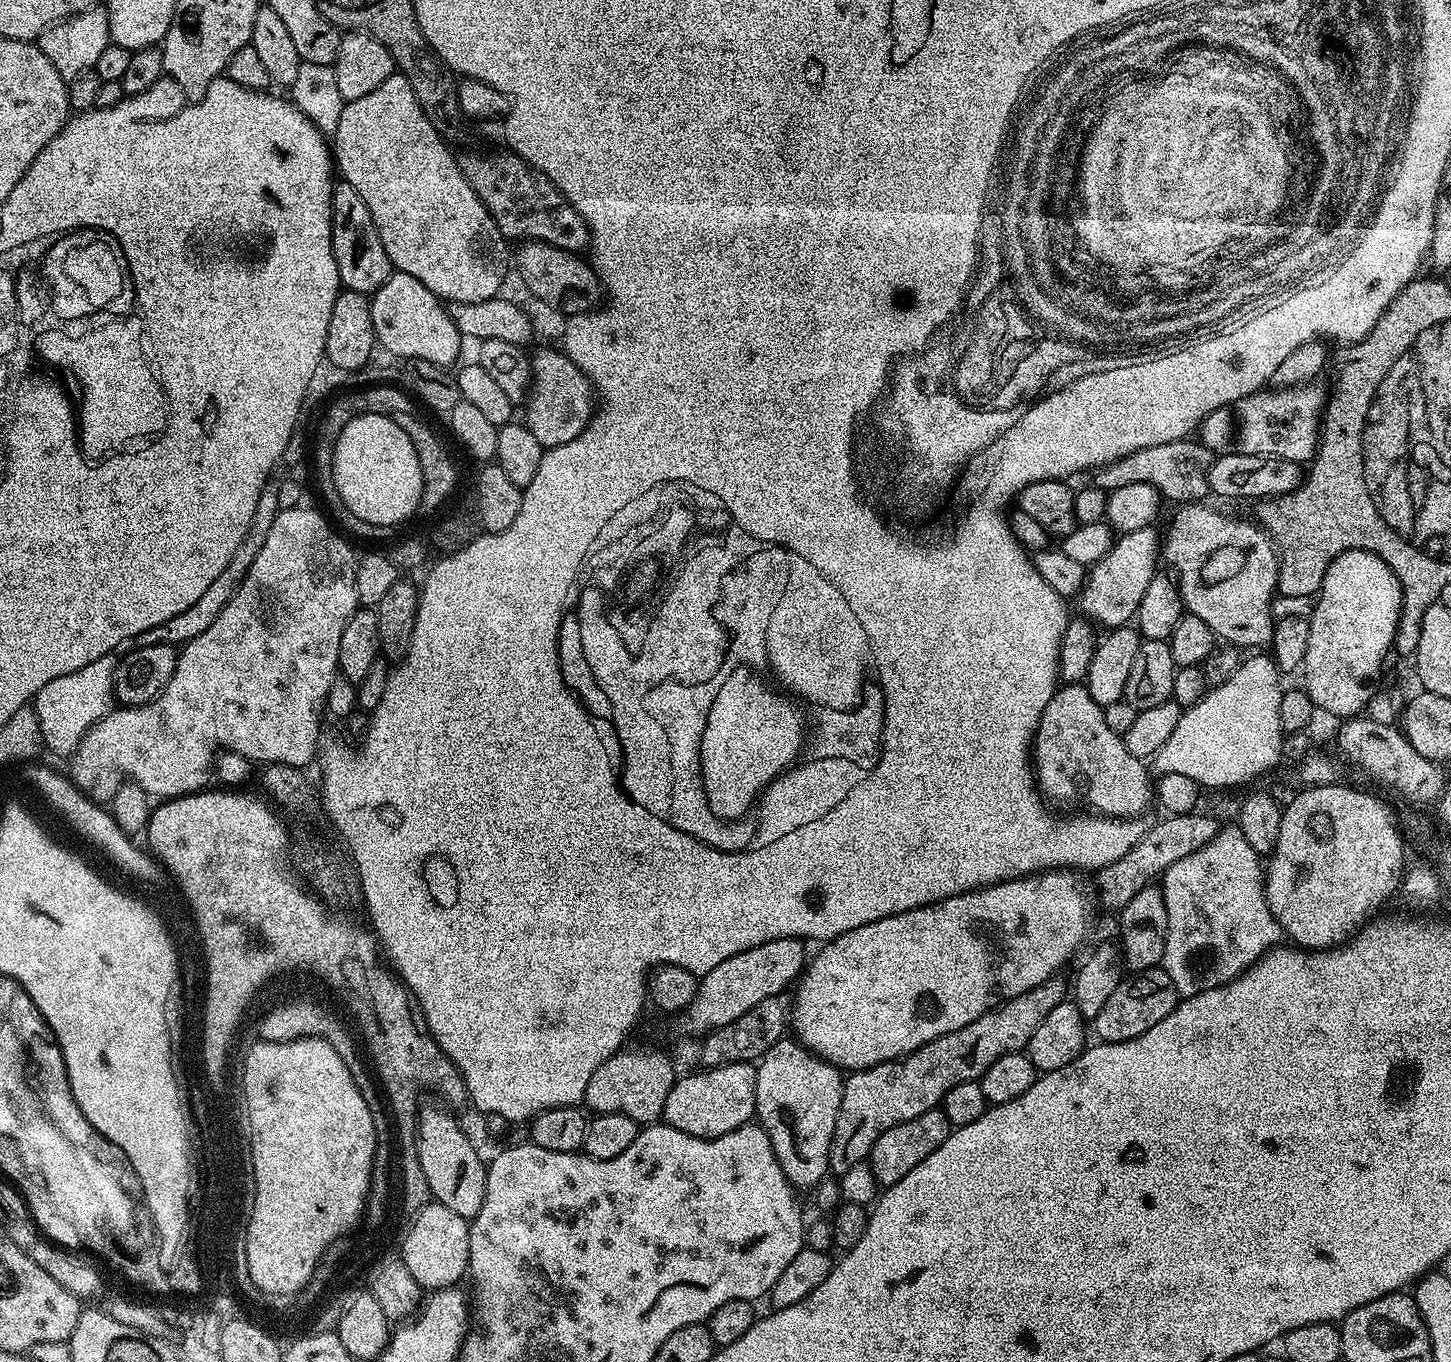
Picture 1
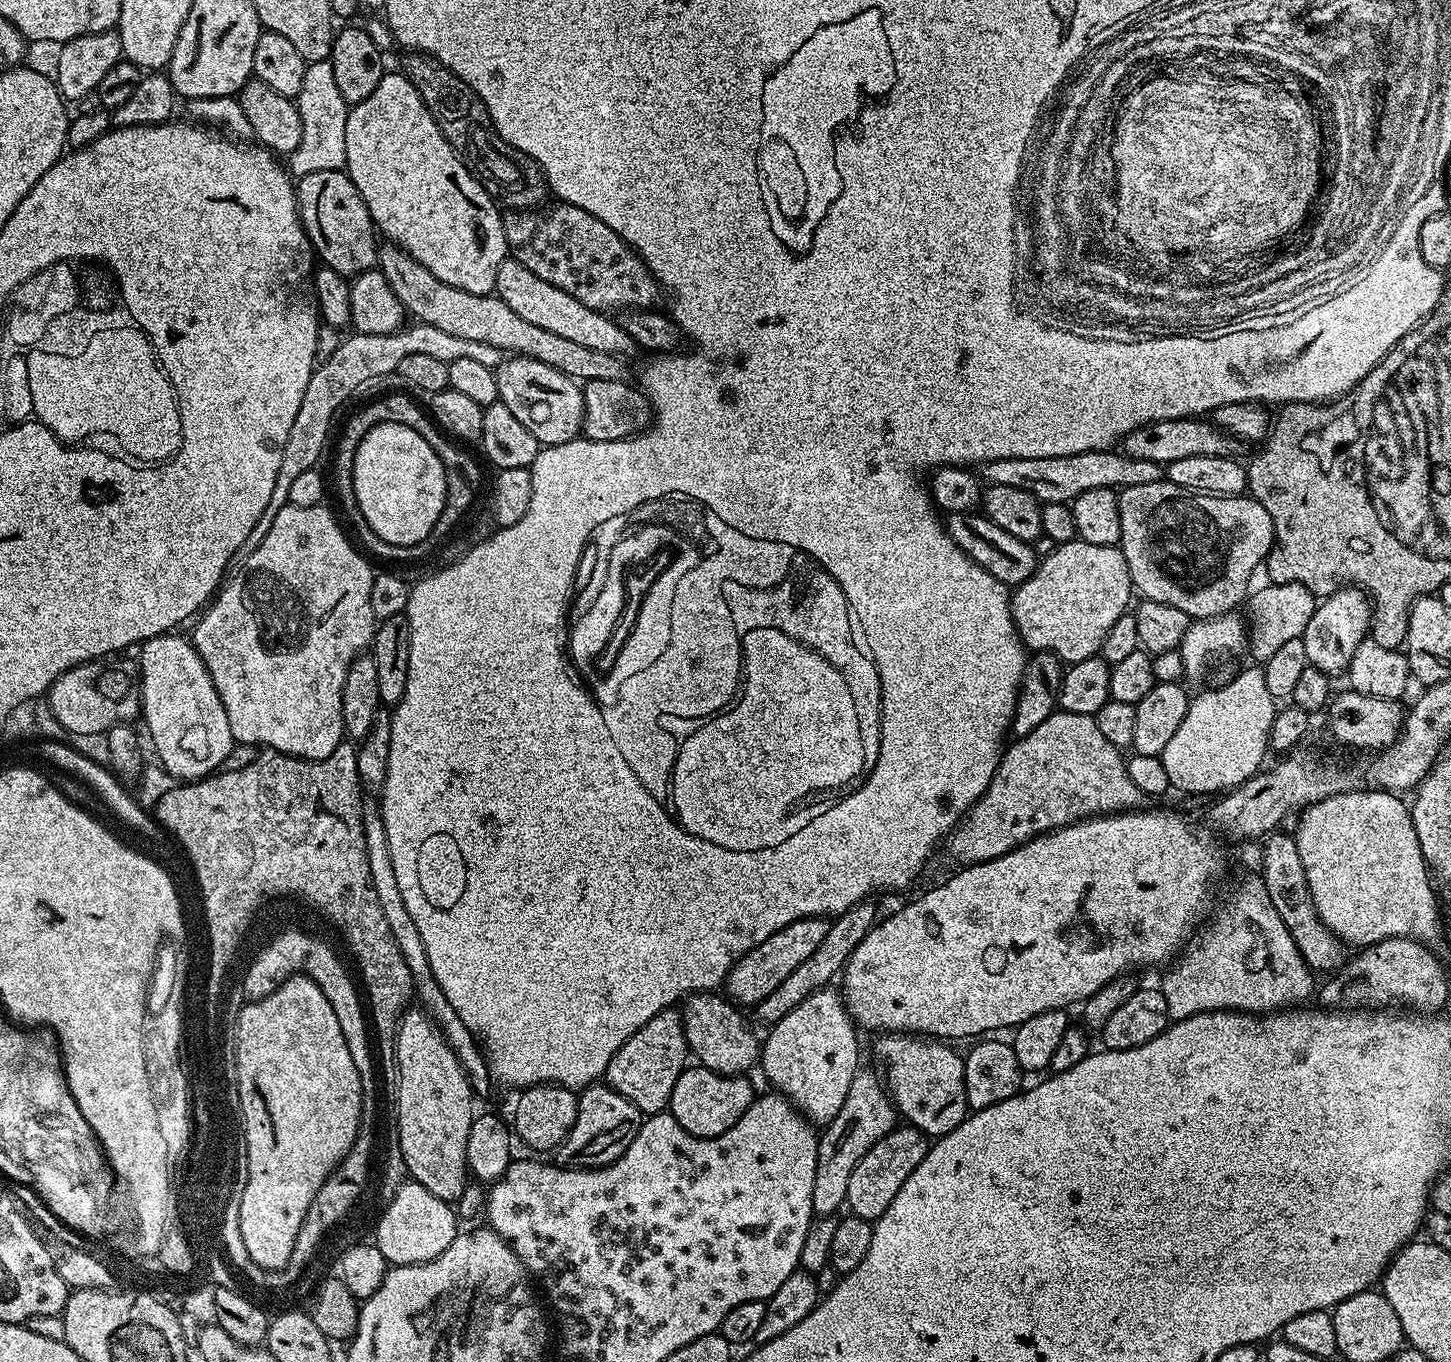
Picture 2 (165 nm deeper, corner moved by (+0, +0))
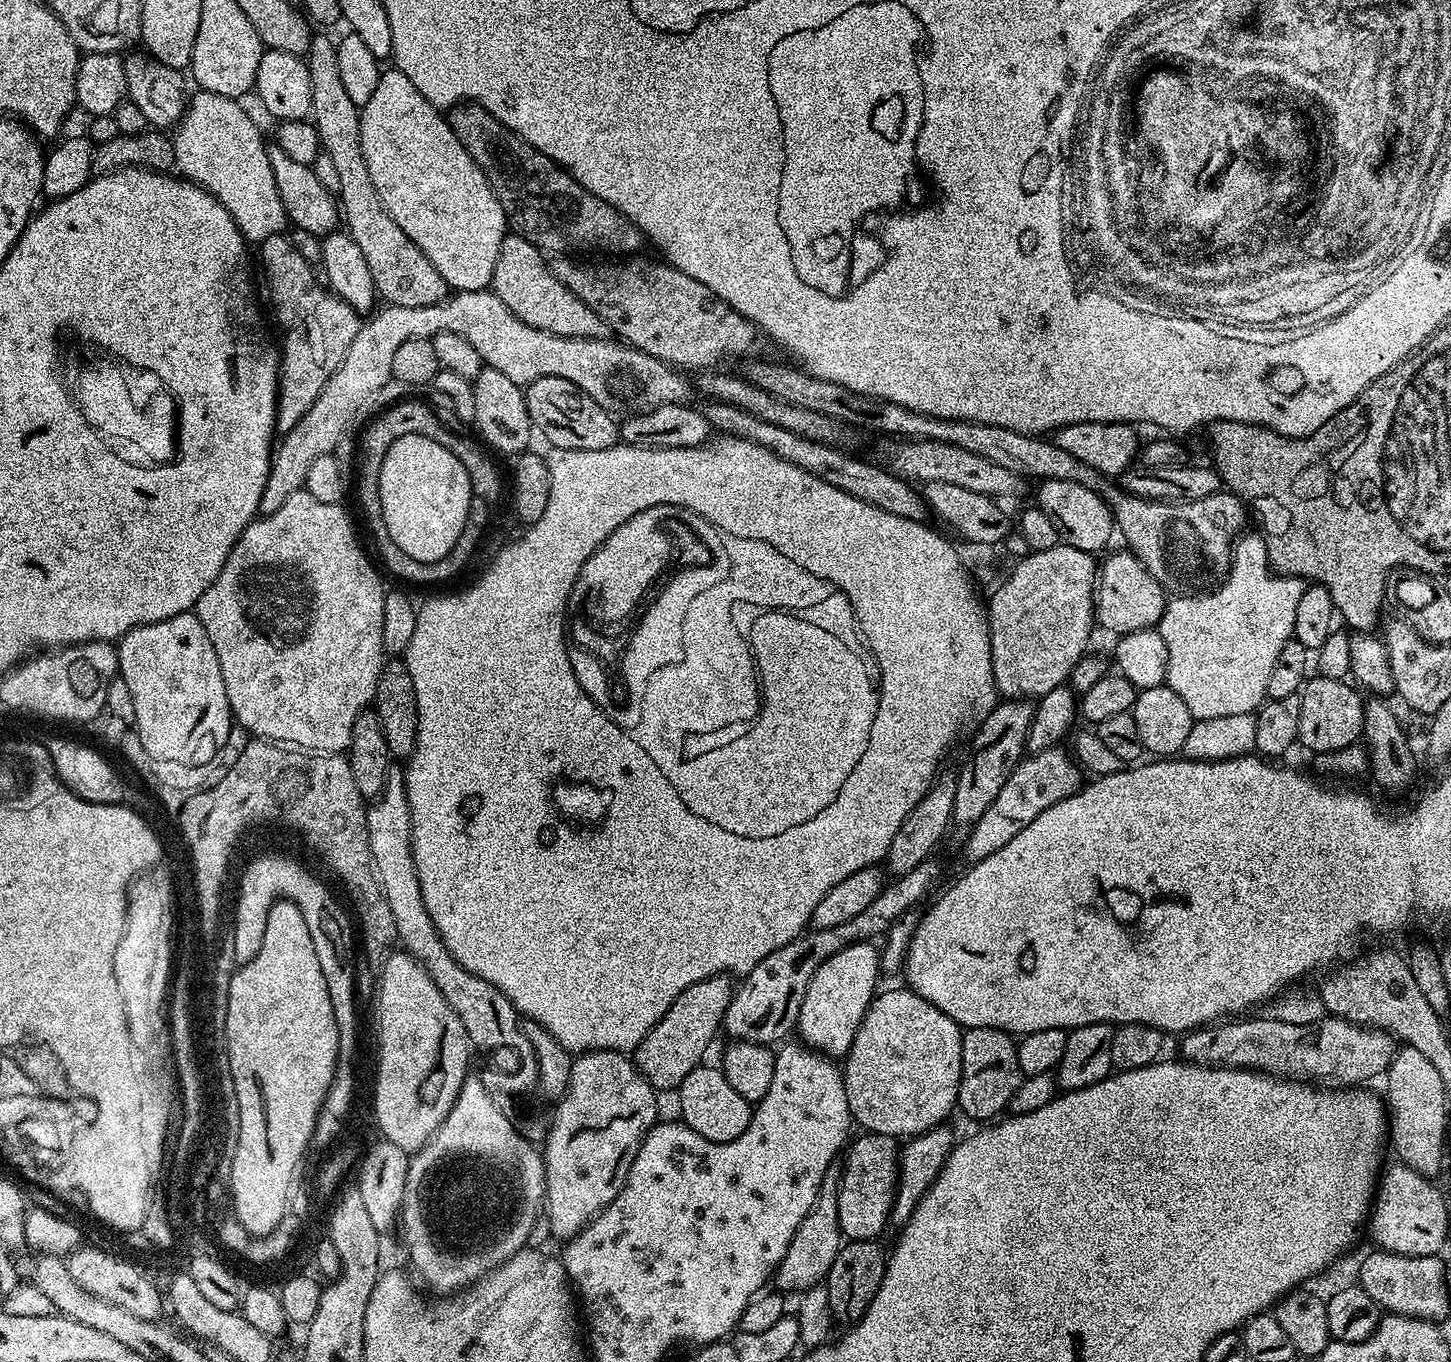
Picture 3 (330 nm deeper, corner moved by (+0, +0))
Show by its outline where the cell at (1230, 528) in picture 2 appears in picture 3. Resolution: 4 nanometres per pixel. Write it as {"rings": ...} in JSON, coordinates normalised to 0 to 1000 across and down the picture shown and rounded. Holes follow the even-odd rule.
{"rings":[[[513,264],[511,275],[520,283],[522,283],[526,288],[529,288],[535,294],[541,294],[542,297],[553,298],[553,301],[561,301],[561,304],[571,305],[573,308],[578,308],[585,313],[593,311],[598,317],[613,317],[615,322],[625,322],[627,323],[643,323],[644,325],[652,325],[655,327],[663,327],[663,330],[669,330],[669,333],[675,333],[677,336],[682,336],[682,339],[693,343],[693,345],[699,345],[699,348],[706,351],[712,349],[714,354],[721,352],[731,352],[732,354],[743,354],[751,360],[759,362],[766,374],[766,380],[768,387],[775,393],[777,405],[784,409],[787,416],[795,421],[795,424],[800,430],[808,436],[827,436],[836,430],[840,430],[846,421],[849,413],[850,400],[853,394],[858,390],[857,379],[859,374],[857,369],[853,364],[850,364],[846,360],[841,360],[834,363],[831,366],[825,367],[790,367],[779,364],[774,358],[762,355],[762,350],[757,345],[748,342],[748,339],[743,339],[738,333],[735,333],[722,322],[717,320],[708,320],[704,317],[693,316],[689,313],[674,311],[668,308],[653,308],[652,307],[644,307],[635,302],[624,301],[623,298],[619,298],[610,294],[603,294],[601,291],[595,291],[591,288],[583,286],[573,280],[569,280],[563,276],[559,276],[558,273],[551,269],[540,267],[529,267],[527,264]]]}

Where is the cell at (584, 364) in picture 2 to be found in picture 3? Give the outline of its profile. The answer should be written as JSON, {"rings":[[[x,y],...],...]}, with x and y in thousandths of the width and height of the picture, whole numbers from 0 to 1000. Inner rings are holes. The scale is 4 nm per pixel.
{"rings":[[[216,26],[215,32],[211,39],[214,51],[214,75],[215,76],[214,90],[218,92],[223,114],[230,119],[233,124],[233,152],[236,164],[243,177],[249,184],[252,195],[258,204],[261,220],[272,225],[299,225],[309,220],[309,208],[299,198],[299,195],[285,181],[285,178],[269,160],[261,140],[255,131],[252,116],[249,116],[249,98],[248,98],[248,79],[238,70],[236,57],[233,55],[233,40],[229,27]]]}

